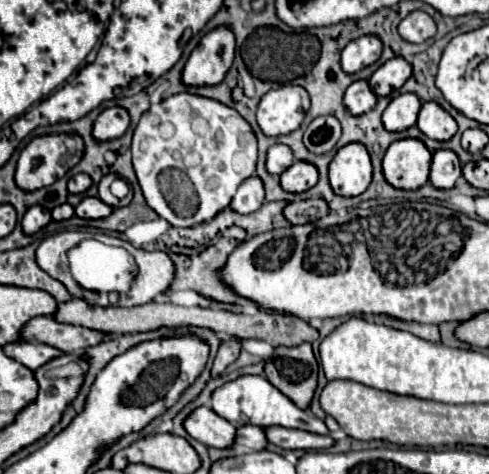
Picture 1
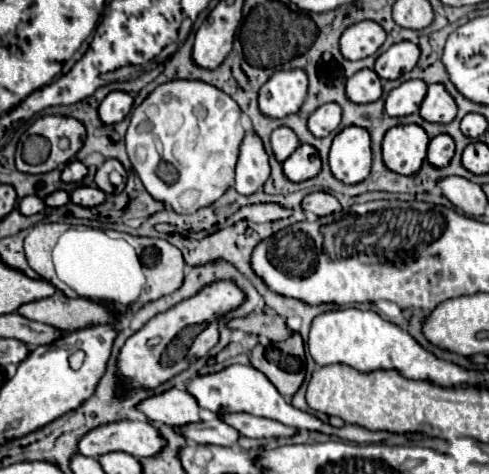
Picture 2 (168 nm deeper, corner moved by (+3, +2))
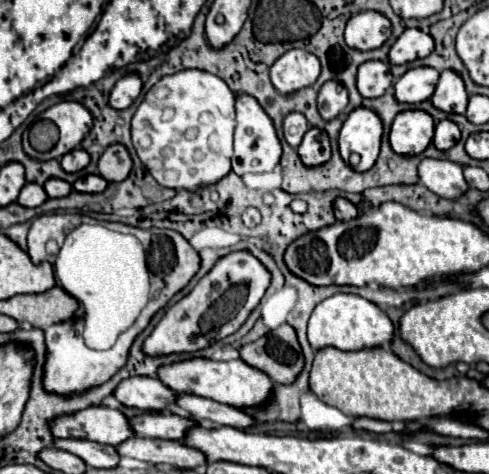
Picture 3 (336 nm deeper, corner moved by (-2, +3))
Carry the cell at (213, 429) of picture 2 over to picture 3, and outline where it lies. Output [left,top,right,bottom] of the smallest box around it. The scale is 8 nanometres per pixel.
[130,412,202,440]

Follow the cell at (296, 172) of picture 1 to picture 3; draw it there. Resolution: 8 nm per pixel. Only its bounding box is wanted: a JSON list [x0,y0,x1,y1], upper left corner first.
[298,128,330,168]

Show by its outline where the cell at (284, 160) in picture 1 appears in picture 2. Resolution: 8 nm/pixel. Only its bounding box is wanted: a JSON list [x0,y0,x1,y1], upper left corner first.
[271,127,299,161]

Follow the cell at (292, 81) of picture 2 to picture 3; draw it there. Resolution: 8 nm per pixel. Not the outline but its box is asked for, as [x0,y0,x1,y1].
[270,50,320,96]

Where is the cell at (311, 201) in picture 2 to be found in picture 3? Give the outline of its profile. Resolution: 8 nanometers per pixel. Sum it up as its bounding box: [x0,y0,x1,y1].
[334,196,358,220]

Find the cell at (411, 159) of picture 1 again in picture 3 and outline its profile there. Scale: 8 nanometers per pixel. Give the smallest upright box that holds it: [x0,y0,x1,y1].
[390,110,434,156]

